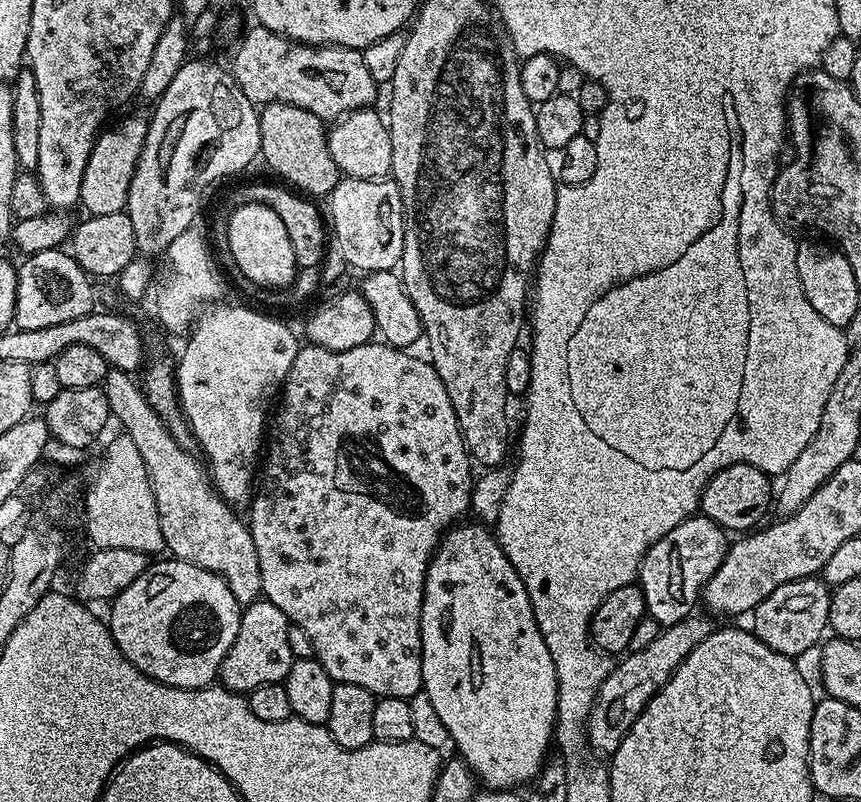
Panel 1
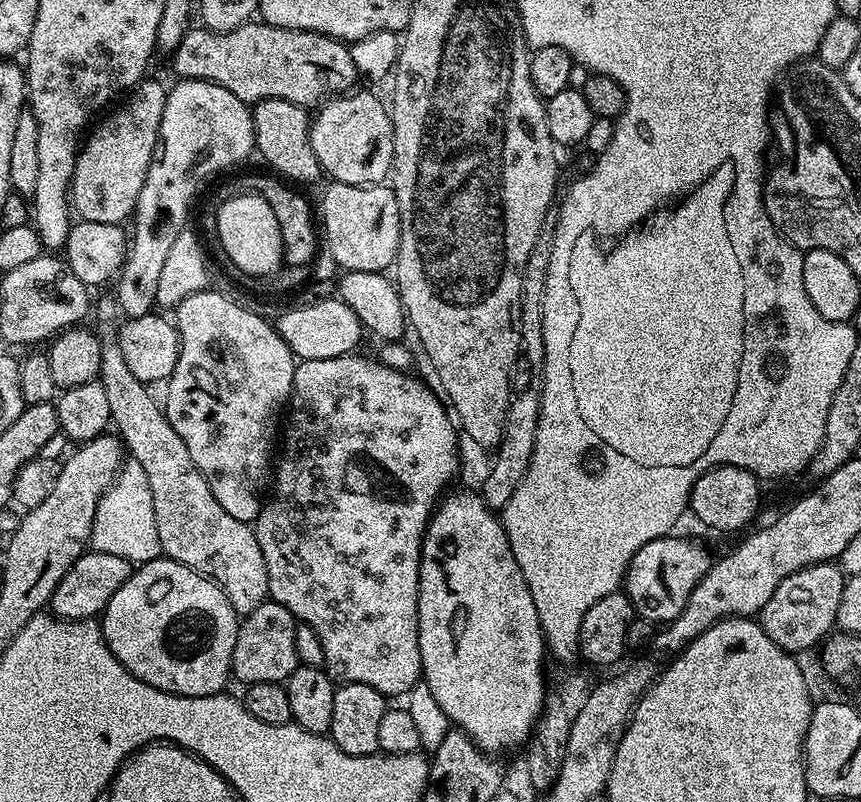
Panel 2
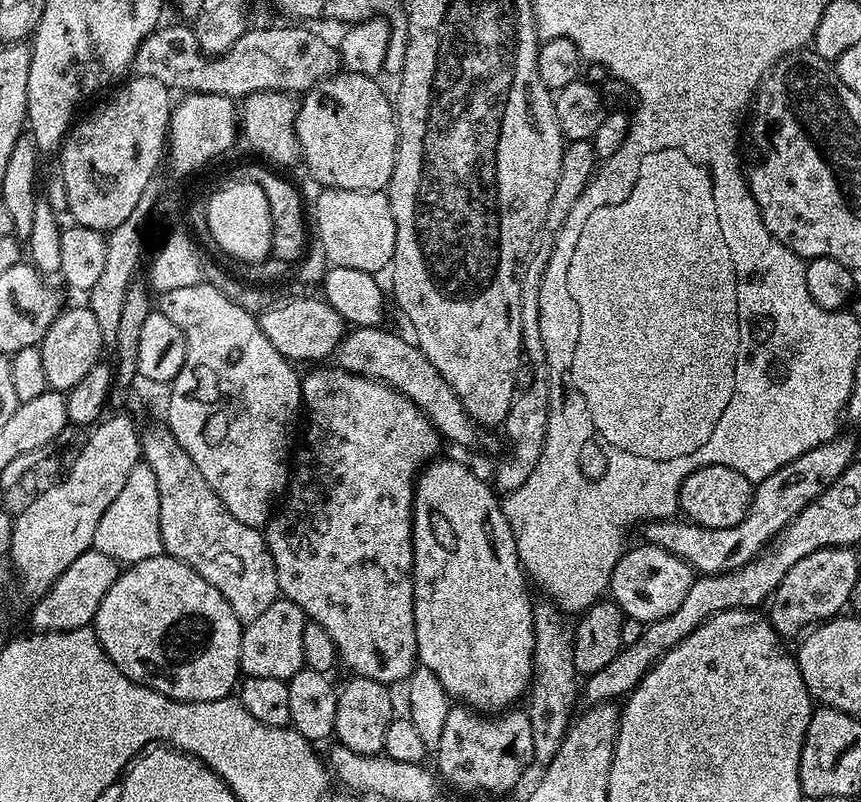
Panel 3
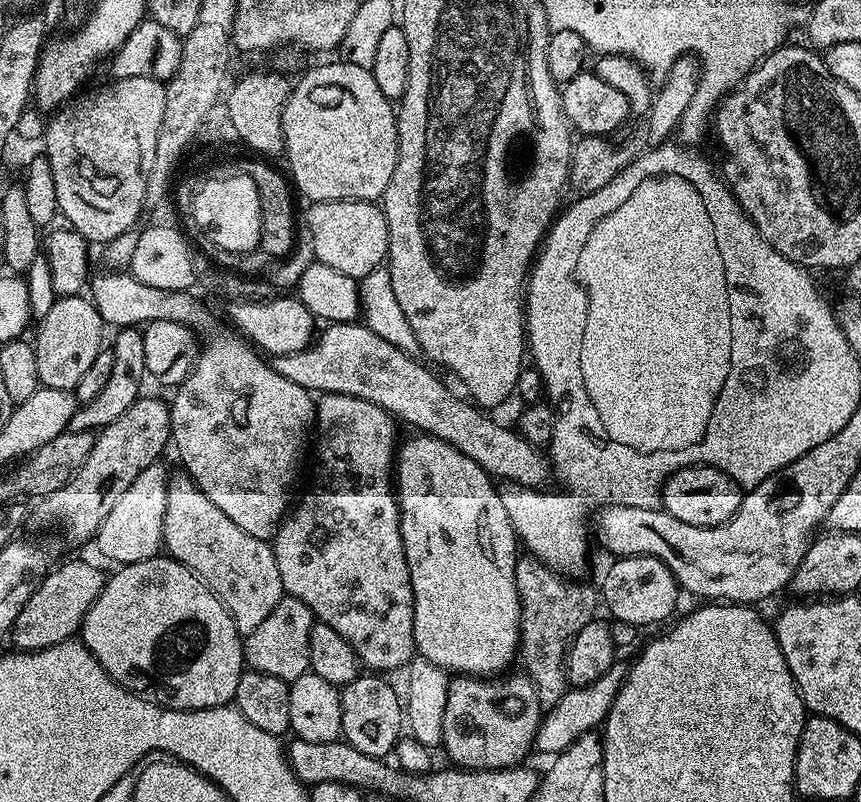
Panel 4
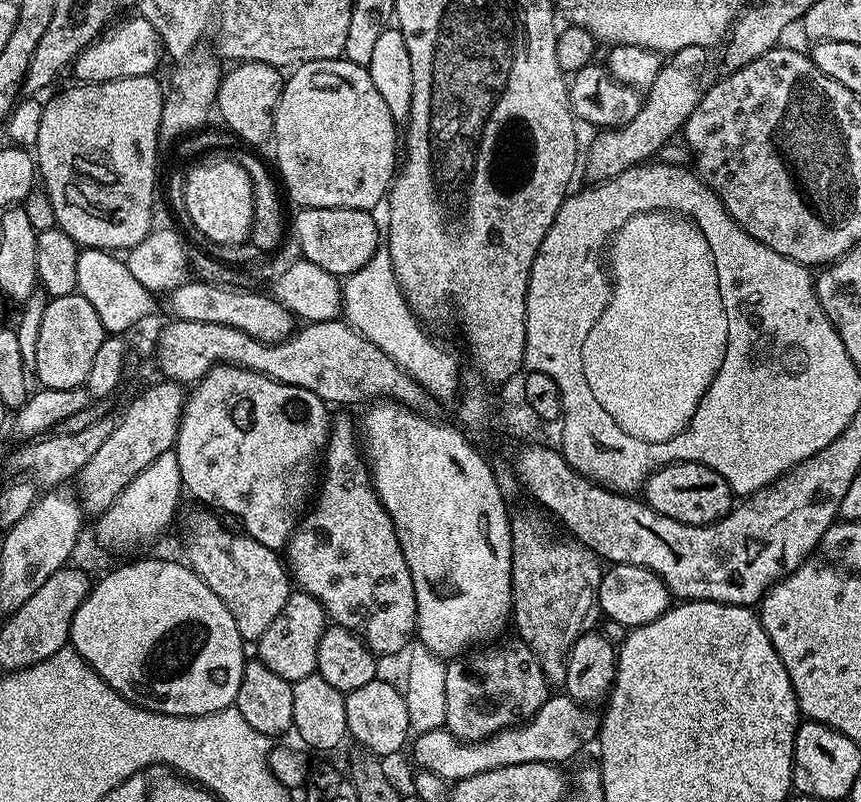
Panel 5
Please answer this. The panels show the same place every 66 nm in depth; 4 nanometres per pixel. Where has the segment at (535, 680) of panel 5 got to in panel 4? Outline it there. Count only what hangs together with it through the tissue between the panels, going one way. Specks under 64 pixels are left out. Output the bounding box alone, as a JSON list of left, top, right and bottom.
[440,671,542,770]

